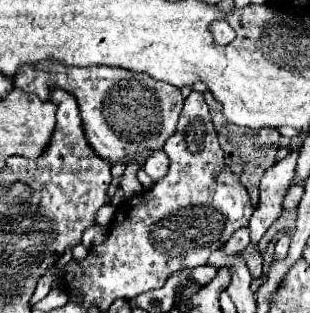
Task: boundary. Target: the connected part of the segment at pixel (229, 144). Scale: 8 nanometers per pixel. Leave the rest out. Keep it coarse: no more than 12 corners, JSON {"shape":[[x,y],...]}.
{"shape":[[205,92],[227,164],[259,200],[259,180],[275,164],[275,128],[237,128]]}

